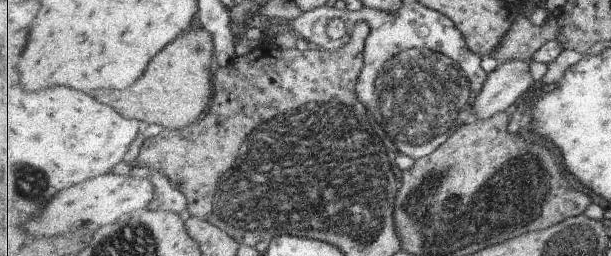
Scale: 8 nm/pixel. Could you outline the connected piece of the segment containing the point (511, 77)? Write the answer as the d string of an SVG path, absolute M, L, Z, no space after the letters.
M529 62L502 63L488 74L483 90L477 96L473 106L476 120L489 120L501 111L513 109L533 82Z

